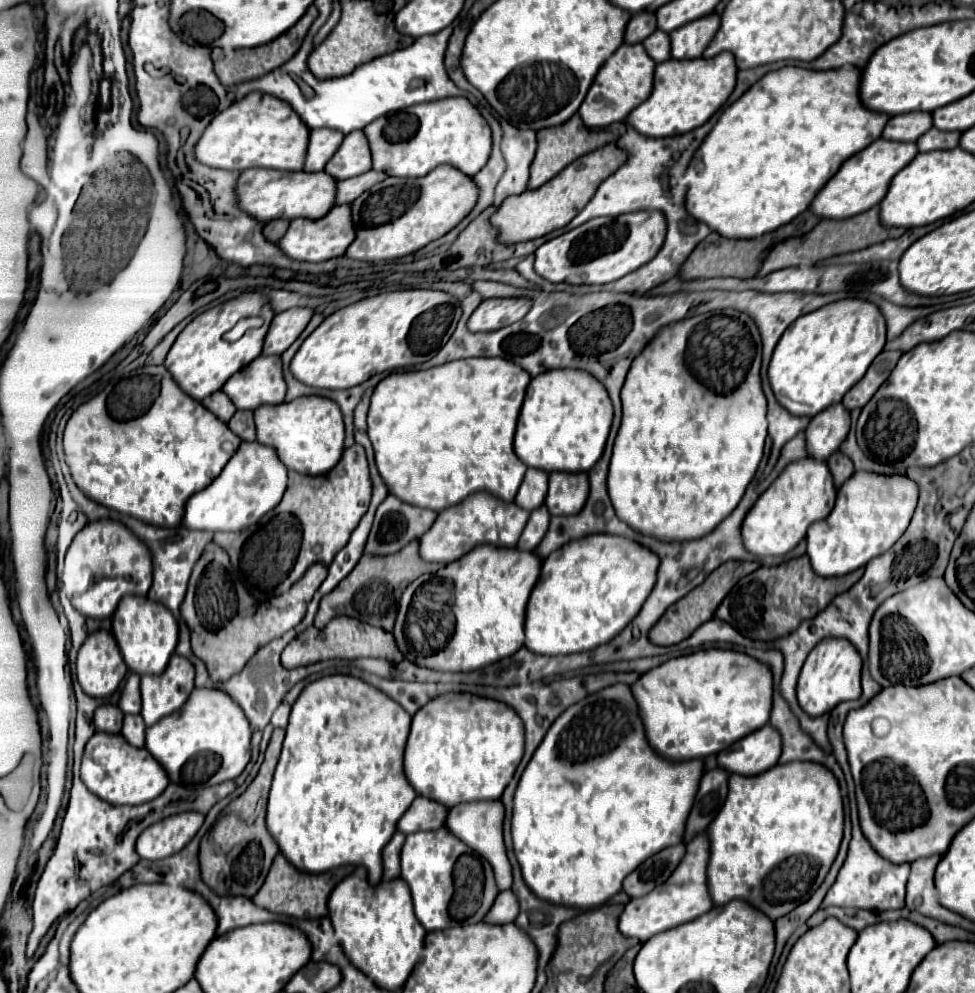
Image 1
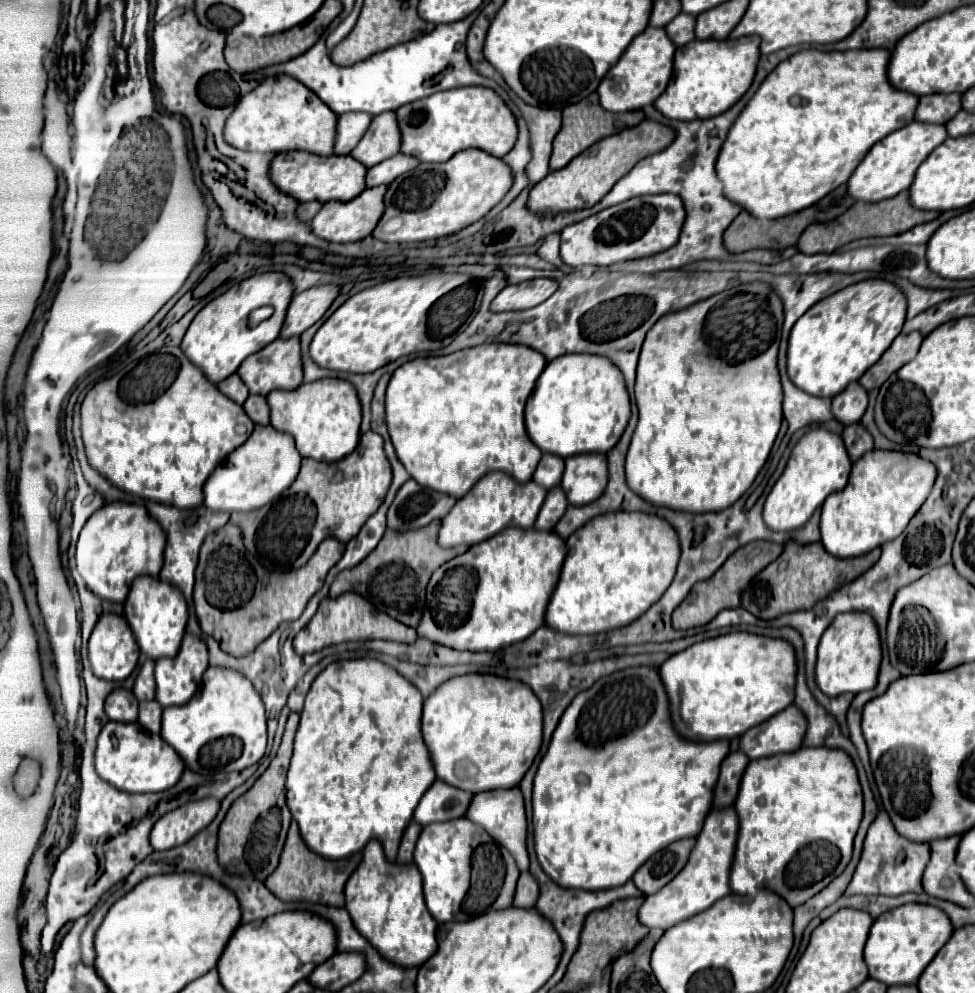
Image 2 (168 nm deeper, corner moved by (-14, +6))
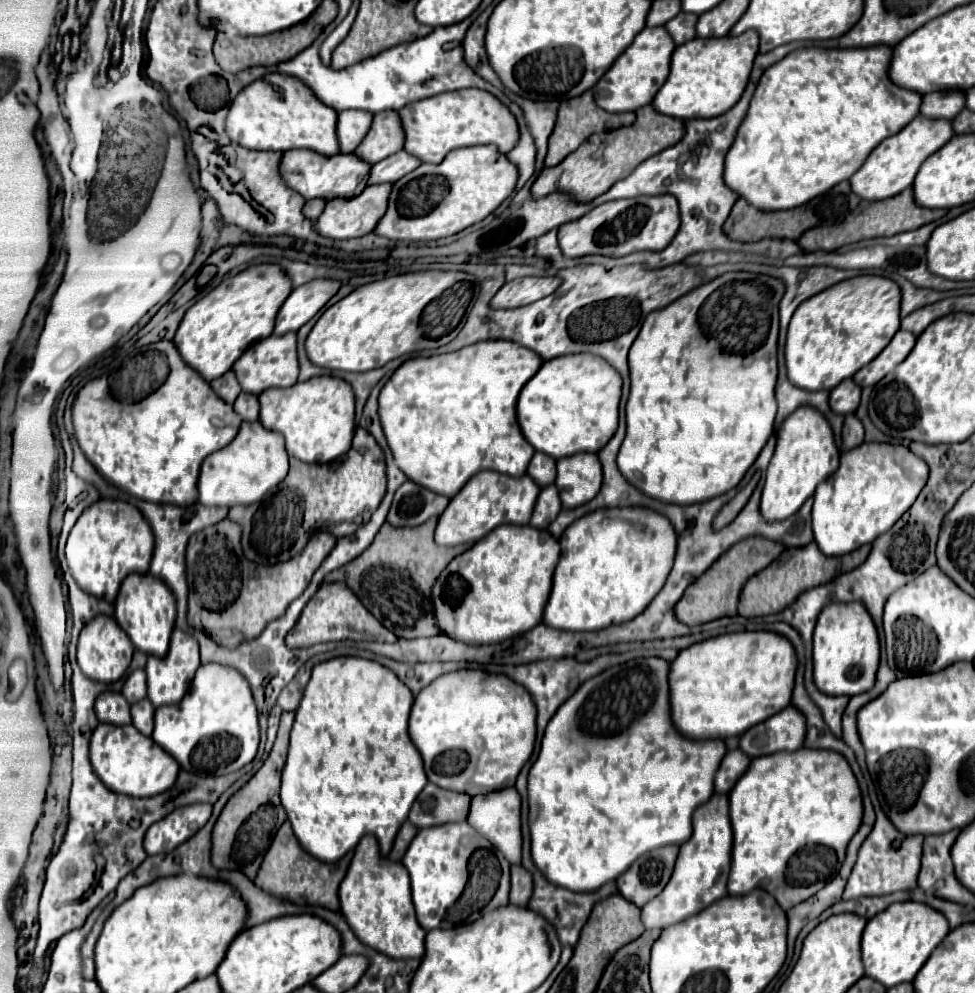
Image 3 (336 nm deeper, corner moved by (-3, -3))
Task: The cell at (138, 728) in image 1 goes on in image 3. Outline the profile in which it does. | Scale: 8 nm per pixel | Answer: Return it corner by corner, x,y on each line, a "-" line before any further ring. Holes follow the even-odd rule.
143,698
141,702
135,702
131,706
131,716
133,716
133,726
145,734
145,736
151,736
153,732
153,716
155,716
155,708
153,704
149,702
149,698

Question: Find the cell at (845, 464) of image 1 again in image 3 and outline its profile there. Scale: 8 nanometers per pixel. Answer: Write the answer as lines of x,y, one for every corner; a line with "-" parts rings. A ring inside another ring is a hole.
847,414
843,424
843,450
851,450
861,442
863,442
863,424
855,414

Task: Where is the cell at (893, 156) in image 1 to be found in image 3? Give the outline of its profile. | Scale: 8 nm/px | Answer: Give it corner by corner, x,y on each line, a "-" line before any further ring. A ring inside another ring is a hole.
915,116
899,134
885,138
865,160
865,164
851,176
851,190
859,194
863,200
881,200
899,194
901,190
909,188
919,172
921,164
945,146
953,138
953,124
951,120
933,120
925,116

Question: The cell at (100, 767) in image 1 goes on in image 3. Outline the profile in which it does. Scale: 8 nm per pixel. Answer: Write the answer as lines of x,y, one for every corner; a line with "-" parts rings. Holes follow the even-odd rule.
99,724
91,736
91,764
101,782
119,794
155,796
173,786
179,774
179,762
149,736
143,736
135,726

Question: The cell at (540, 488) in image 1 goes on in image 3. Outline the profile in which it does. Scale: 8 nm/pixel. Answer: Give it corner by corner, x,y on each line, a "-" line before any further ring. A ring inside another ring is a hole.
535,452
535,456
531,458
529,462
529,468
527,468
529,476
539,484
539,486
549,486
555,482
555,460
549,458
547,454
541,454
541,452

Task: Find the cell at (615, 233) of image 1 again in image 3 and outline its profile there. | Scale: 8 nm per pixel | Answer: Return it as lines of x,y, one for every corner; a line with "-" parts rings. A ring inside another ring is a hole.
671,194
635,196
603,202
585,216
559,228
559,246
567,258
585,254
625,256
639,250
663,250
679,230
679,206

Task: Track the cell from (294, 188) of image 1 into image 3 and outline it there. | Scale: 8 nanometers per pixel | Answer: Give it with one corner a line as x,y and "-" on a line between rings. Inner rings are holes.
289,150
281,158
281,176
283,180
295,190
301,192
303,198
353,198
359,196
369,180
371,164
363,162
357,154
337,154
325,158
323,154
317,154
315,150

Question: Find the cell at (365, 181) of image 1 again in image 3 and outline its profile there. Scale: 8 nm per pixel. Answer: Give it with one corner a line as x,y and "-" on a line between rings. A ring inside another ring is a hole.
399,150
393,156
387,156
385,160
373,164
369,184
381,184
381,182
397,182
405,174
413,172
417,166
421,166
421,160
413,154
407,154
405,150

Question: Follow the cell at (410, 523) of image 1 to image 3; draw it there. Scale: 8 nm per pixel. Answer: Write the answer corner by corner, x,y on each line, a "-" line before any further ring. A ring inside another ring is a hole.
407,480
393,498
387,522
393,526
419,526
431,516
439,516
449,504
449,498
435,494
427,488
417,488
415,482

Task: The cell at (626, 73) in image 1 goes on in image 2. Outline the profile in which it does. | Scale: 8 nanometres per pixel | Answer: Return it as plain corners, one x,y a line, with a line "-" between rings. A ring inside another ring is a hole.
646,27
622,53
618,63
606,73
598,87
600,105
606,111
612,113
624,113
624,111
638,111
646,105
652,105
666,89
670,77
672,77
672,59
674,59
676,47
672,41
668,41
668,35
664,29
650,29

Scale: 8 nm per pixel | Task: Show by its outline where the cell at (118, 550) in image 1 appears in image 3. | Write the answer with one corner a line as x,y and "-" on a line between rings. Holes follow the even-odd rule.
97,500
75,522
65,556
77,584
97,598
115,602
123,578
131,572
145,574
153,556
153,532
143,514
123,500

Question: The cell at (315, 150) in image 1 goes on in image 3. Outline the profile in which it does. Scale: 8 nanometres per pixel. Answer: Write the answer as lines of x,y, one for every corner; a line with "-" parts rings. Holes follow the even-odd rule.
345,110
339,114
337,136
339,136
341,154
355,152
355,148
361,144
361,140
369,132
371,122
373,122
373,114
365,110

